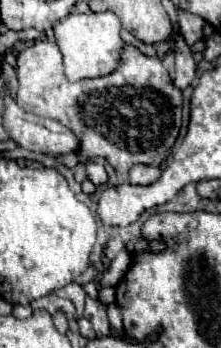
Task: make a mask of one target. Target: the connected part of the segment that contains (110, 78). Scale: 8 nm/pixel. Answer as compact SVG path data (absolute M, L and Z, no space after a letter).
M37 41L35 45L27 47L17 57L17 79L19 79L19 91L17 91L19 107L23 107L25 111L31 111L39 117L49 117L49 119L63 123L79 139L77 155L107 157L109 163L117 171L129 171L137 163L159 167L167 159L171 147L177 141L177 135L181 129L183 95L173 85L167 69L161 65L161 61L155 57L143 55L135 45L123 47L121 63L113 73L109 73L105 77L97 77L97 79L83 79L83 81L71 83L63 73L63 55L61 55L57 43Z

